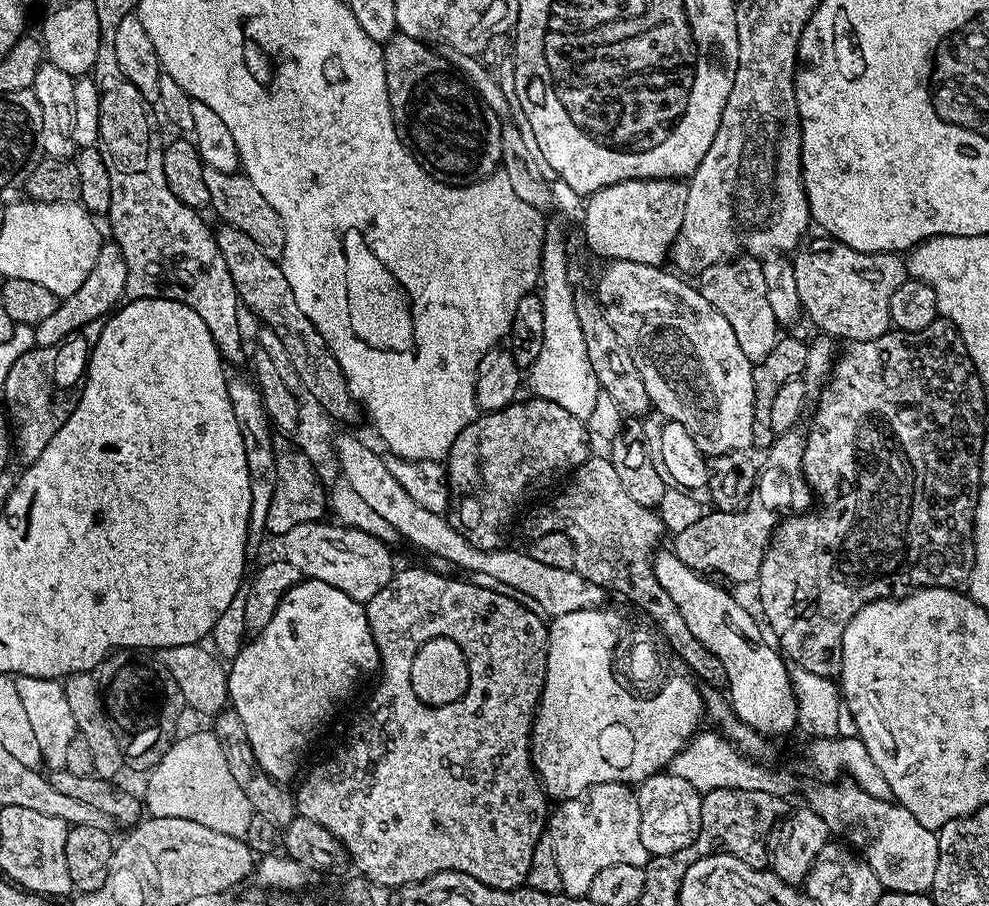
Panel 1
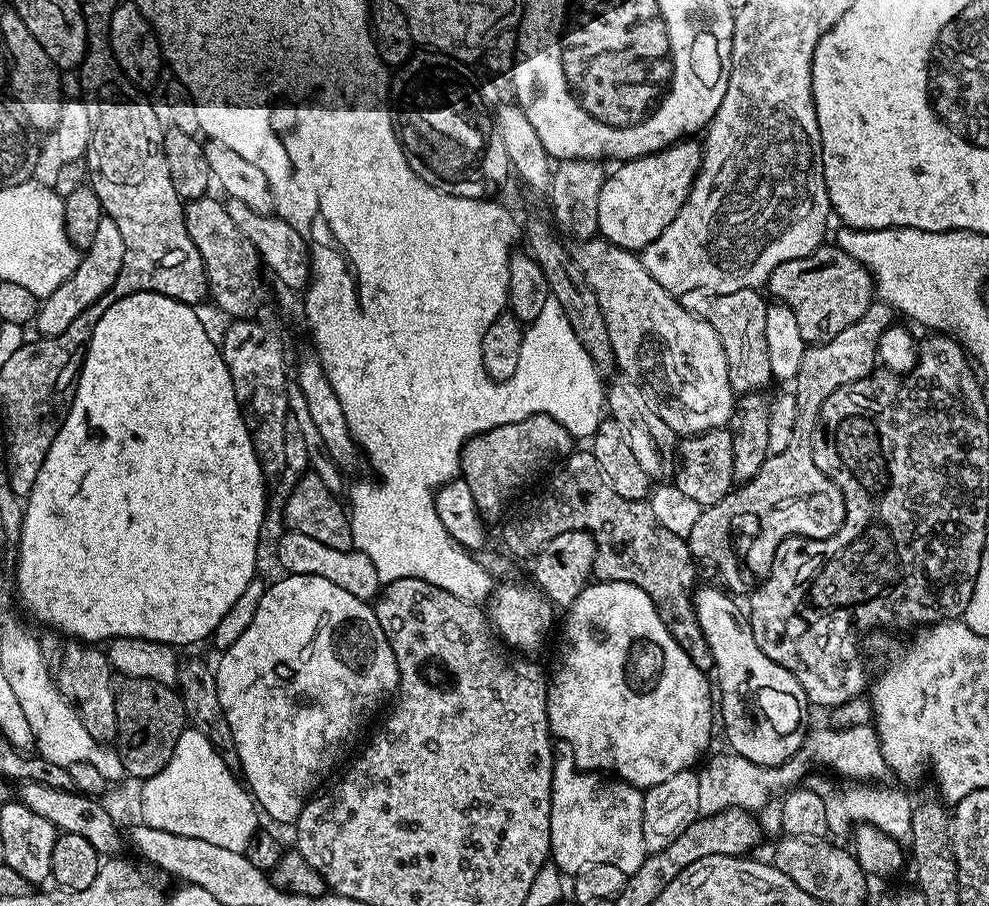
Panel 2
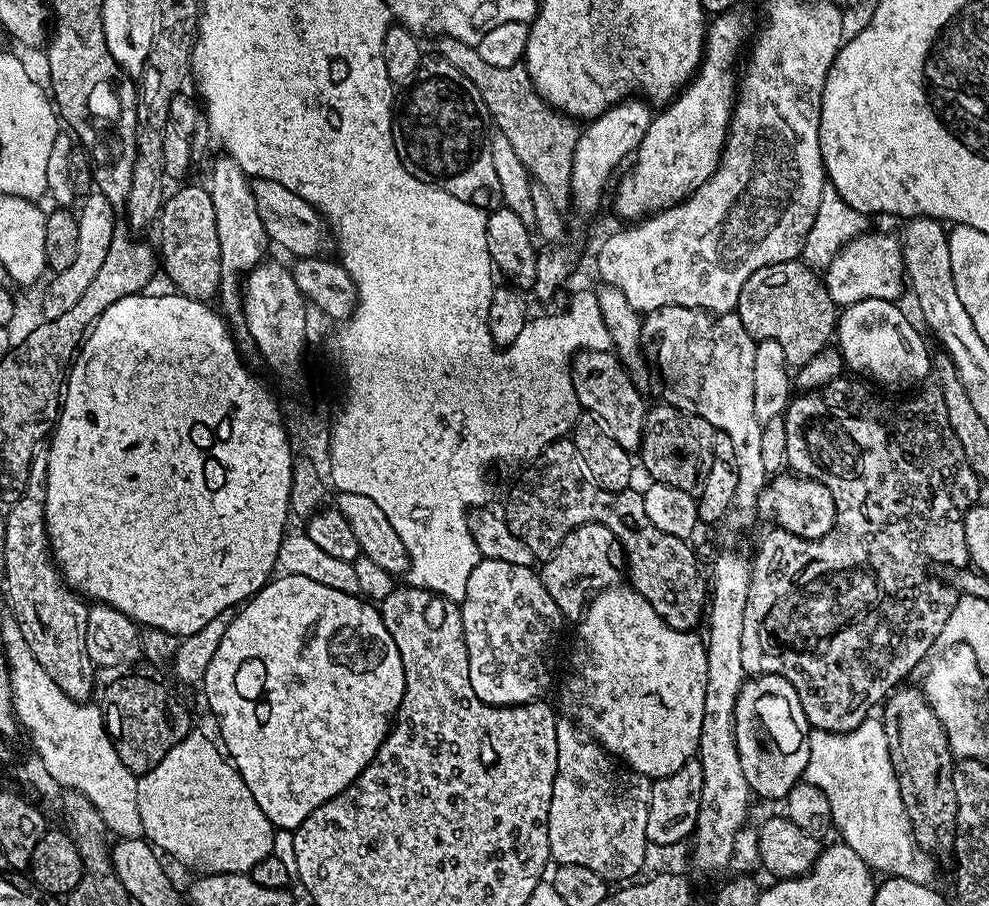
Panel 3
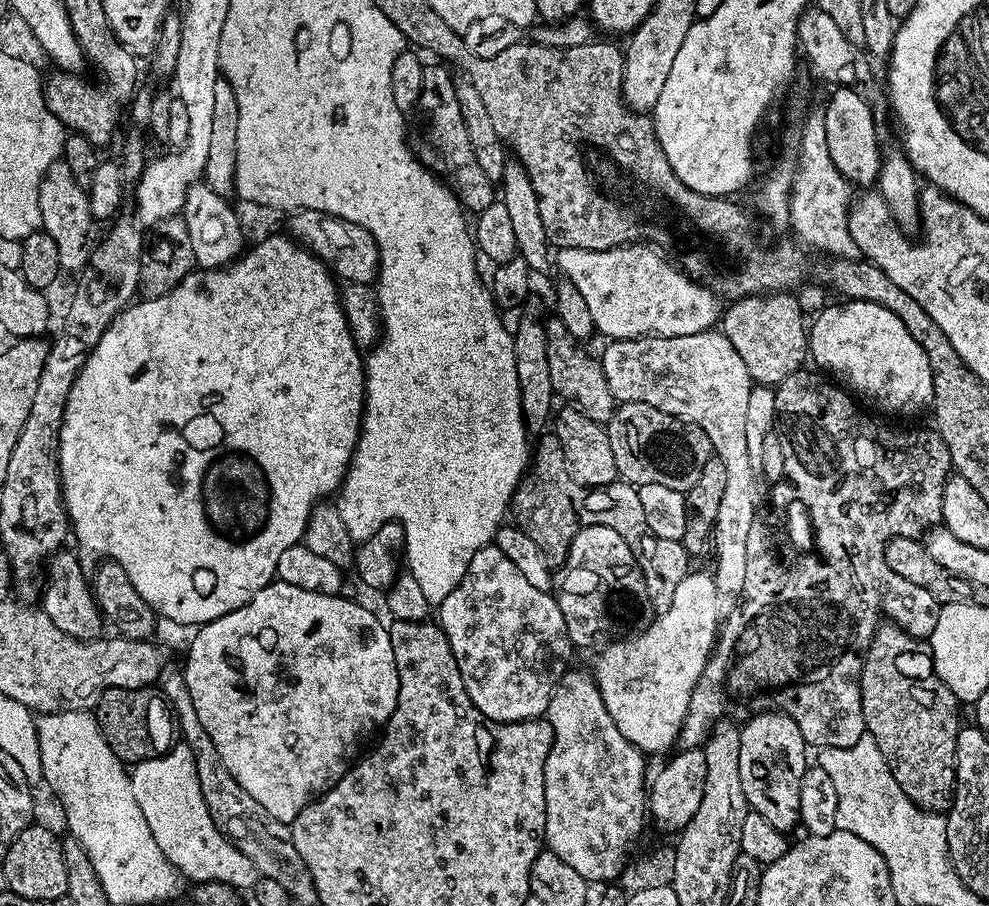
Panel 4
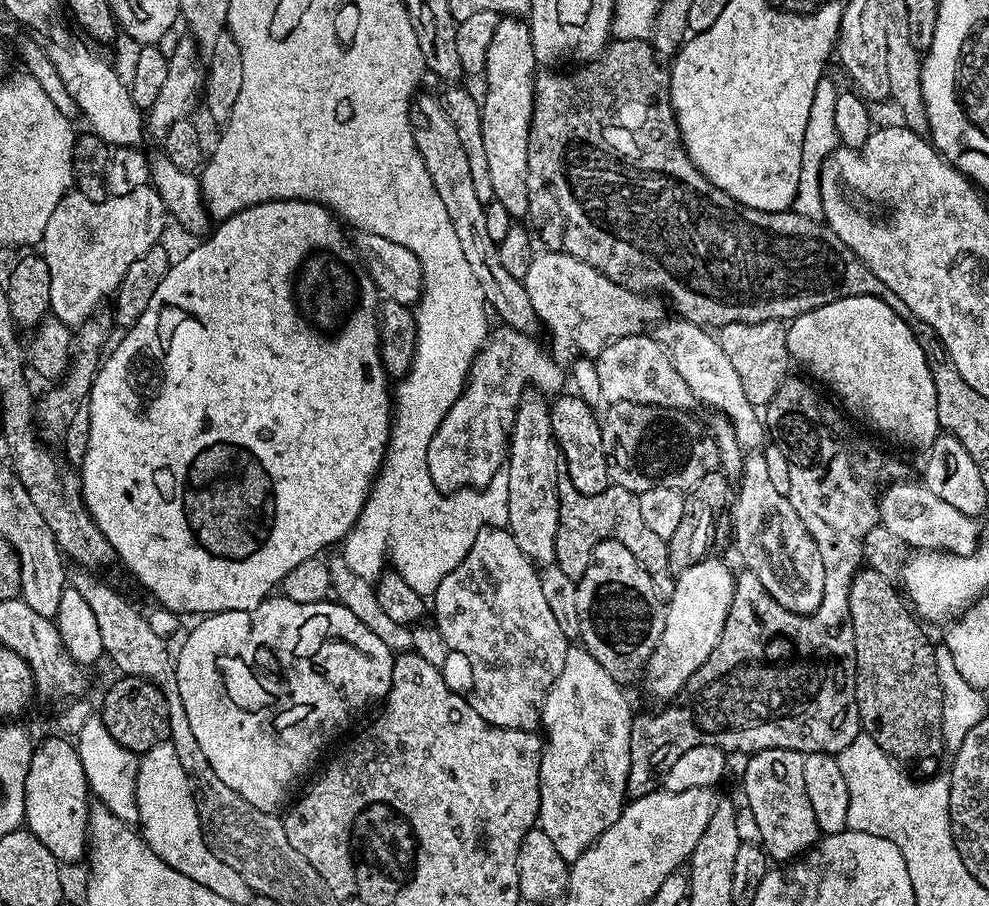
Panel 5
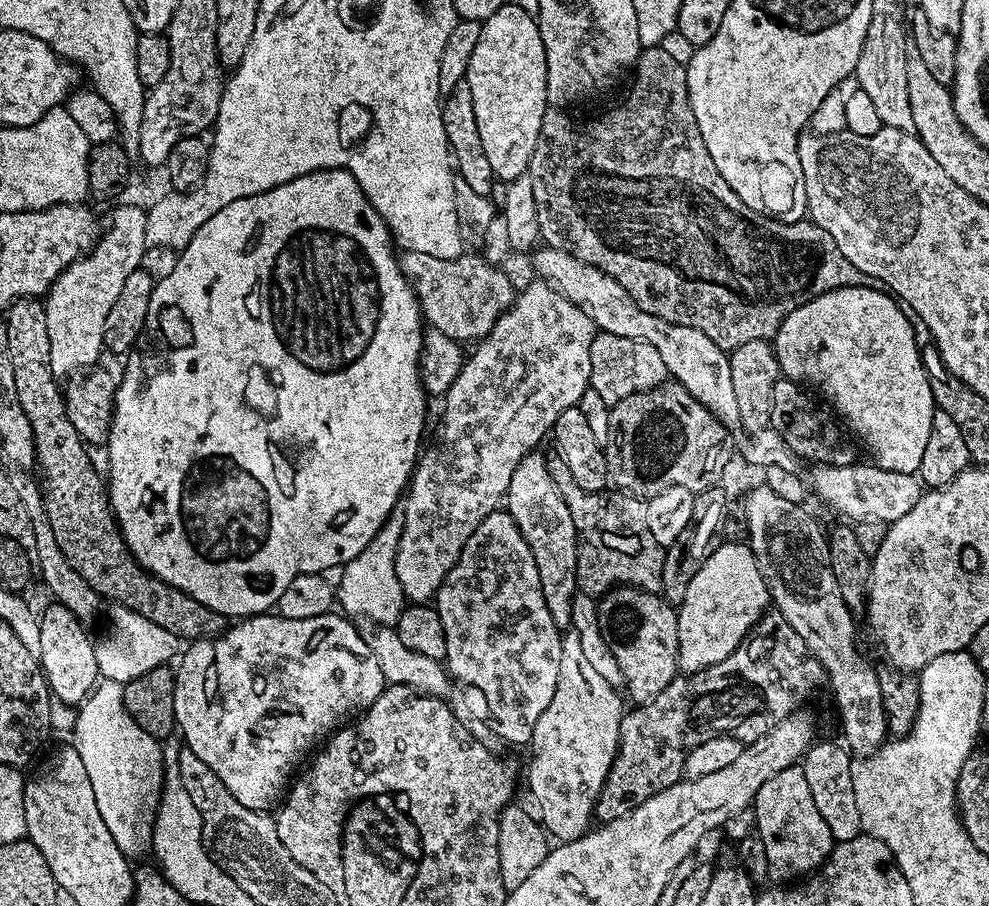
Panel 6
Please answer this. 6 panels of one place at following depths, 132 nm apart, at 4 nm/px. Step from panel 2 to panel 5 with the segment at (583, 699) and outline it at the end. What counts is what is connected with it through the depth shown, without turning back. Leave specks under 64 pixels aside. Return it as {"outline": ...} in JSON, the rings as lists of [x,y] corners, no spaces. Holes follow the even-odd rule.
{"outline":[[[705,558],[700,564],[682,570],[675,577],[676,585],[672,599],[667,601],[664,614],[662,638],[644,668],[642,685],[660,702],[671,701],[682,690],[682,686],[696,673],[698,666],[710,658],[718,638],[726,626],[732,595],[736,589],[734,572],[720,560]]]}

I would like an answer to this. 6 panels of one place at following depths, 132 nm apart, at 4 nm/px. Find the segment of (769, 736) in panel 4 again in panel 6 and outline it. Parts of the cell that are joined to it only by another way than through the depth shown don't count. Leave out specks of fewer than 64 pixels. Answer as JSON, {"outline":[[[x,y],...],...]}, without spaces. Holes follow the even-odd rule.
{"outline":[[[793,766],[774,774],[762,785],[754,801],[756,832],[766,846],[768,879],[772,882],[796,882],[816,871],[832,853],[834,841],[830,826],[818,814],[810,786],[806,786],[803,767]]]}

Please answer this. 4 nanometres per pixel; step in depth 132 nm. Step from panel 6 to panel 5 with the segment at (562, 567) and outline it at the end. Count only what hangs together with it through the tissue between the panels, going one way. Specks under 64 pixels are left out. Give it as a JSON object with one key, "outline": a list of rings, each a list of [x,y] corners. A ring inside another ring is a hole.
{"outline":[[[526,390],[520,395],[520,405],[512,423],[506,453],[508,473],[508,522],[514,542],[533,564],[543,566],[556,559],[554,542],[560,525],[558,476],[562,471],[560,448],[550,422],[550,400],[543,392]]]}

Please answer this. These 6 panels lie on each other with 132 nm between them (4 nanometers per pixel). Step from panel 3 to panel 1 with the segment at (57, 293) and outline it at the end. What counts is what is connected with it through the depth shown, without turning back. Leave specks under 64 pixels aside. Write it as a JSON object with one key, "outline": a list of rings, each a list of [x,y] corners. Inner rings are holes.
{"outline":[[[114,242],[101,243],[98,250],[98,262],[94,262],[90,274],[86,274],[86,282],[74,290],[74,294],[63,297],[57,303],[54,314],[45,318],[41,324],[35,325],[35,343],[41,348],[49,348],[62,342],[67,336],[75,336],[87,324],[103,321],[125,299],[126,286],[126,258],[122,258],[122,250]],[[121,299],[121,300],[120,300]],[[120,300],[120,301],[119,301]]]}

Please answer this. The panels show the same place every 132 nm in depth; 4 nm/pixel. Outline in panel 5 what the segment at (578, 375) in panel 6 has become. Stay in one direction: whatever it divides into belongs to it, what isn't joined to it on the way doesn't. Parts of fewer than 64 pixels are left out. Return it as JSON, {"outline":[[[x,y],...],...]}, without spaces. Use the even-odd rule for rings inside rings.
{"outline":[[[540,250],[535,253],[530,262],[530,270],[526,270],[524,279],[526,294],[530,294],[530,302],[534,305],[536,316],[541,325],[552,335],[552,344],[556,348],[565,348],[568,352],[576,352],[581,357],[594,358],[603,348],[619,336],[634,336],[645,331],[644,328],[655,325],[665,319],[666,312],[652,294],[631,292],[618,282],[606,278],[586,262],[574,258],[565,252],[549,252]],[[500,326],[497,332],[495,329],[474,358],[462,394],[442,418],[434,438],[430,438],[426,466],[436,489],[447,494],[462,488],[487,488],[494,474],[505,467],[520,395],[531,388],[545,394],[559,393],[564,380],[566,384],[565,366],[540,348],[536,338],[507,326]]]}

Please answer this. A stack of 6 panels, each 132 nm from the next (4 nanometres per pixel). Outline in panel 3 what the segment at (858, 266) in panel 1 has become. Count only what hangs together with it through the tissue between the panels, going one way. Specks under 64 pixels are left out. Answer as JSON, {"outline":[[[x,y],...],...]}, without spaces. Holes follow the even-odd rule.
{"outline":[[[800,258],[754,270],[754,274],[746,278],[746,286],[742,286],[735,313],[753,340],[776,340],[793,369],[801,368],[814,354],[829,347],[838,323],[838,306],[823,279],[817,269]]]}

